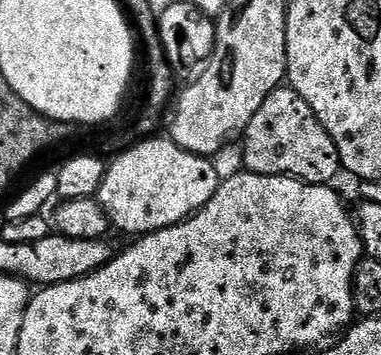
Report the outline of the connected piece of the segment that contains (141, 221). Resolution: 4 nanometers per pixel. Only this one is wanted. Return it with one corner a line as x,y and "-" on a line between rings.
153,137
143,140
135,147
129,147
127,151
119,152
115,156
113,163
107,164
104,180
98,192
98,198
102,209
108,214
108,222
113,228
116,227
128,237
139,237
148,235
152,231
161,231
167,227
172,227
176,223
181,223
183,219
202,209
210,197
220,188
222,175
216,172
216,167
211,158
203,155
195,155
189,151
184,151
178,144
173,143
171,138

